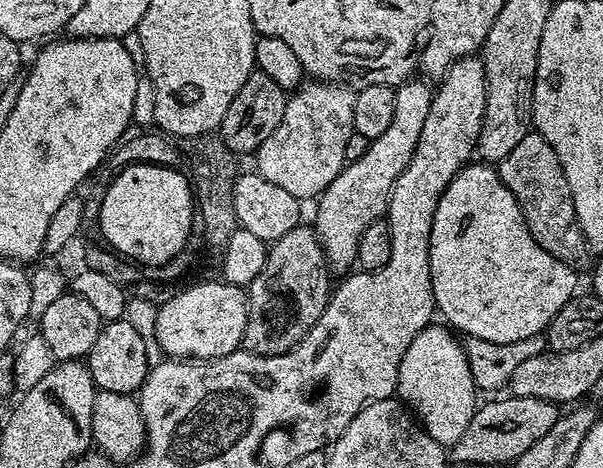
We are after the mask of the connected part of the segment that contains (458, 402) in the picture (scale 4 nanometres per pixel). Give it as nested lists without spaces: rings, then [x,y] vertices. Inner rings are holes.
[[[431,323],[412,339],[400,361],[397,374],[397,396],[415,415],[422,426],[438,444],[453,447],[464,435],[468,423],[478,408],[478,388],[475,385],[463,344],[443,324]]]

